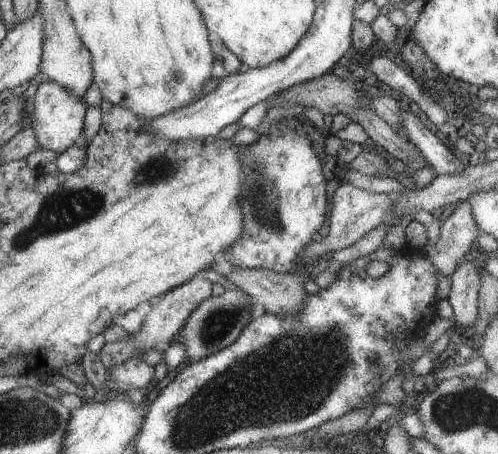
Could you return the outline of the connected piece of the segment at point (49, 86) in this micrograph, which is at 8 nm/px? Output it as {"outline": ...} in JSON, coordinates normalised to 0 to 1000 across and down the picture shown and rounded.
{"outline":[[[92,172],[76,189],[68,216],[68,244],[60,253],[62,280],[70,286],[72,308],[84,328],[108,330],[118,341],[149,319],[169,291],[169,253],[175,236],[171,220],[157,216],[145,198]]]}

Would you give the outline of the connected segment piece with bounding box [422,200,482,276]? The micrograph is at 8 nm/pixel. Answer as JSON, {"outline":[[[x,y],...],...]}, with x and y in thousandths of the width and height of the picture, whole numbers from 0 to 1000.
{"outline":[[[940,441],[920,445],[906,474],[888,489],[884,524],[871,537],[855,535],[847,546],[847,555],[884,595],[884,601],[908,608],[928,566],[942,553],[956,553],[956,529],[966,513],[968,509],[960,502],[952,485]]]}

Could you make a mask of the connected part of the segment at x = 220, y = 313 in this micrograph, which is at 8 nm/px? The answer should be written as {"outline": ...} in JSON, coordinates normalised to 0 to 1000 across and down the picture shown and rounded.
{"outline":[[[478,634],[452,637],[442,652],[428,648],[410,665],[402,665],[394,674],[394,683],[382,692],[382,700],[373,705],[365,731],[357,736],[357,753],[369,758],[369,767],[373,767],[369,793],[376,791],[384,800],[398,797],[470,758],[470,749],[482,740],[490,718],[498,718],[498,705],[512,703],[522,694],[520,681],[506,678],[506,670],[506,656]]]}

